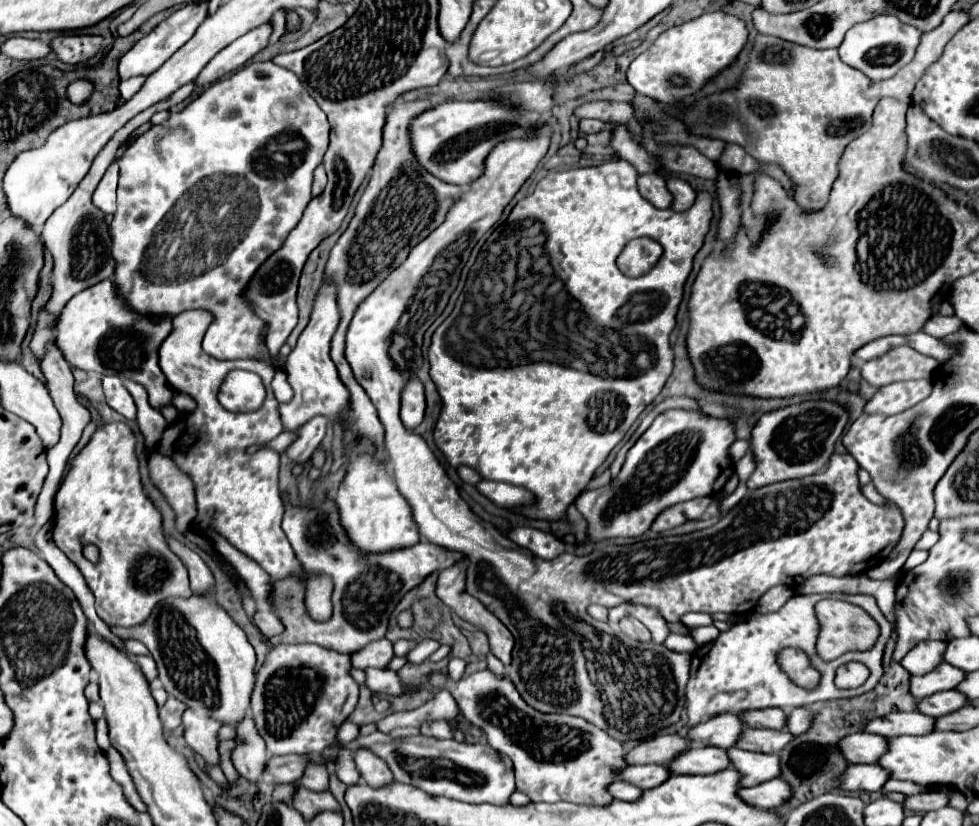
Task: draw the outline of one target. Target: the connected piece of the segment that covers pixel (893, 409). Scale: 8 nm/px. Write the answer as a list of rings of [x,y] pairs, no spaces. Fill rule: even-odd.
[[[930,380],[892,382],[880,388],[866,404],[865,414],[881,413],[886,416],[904,411],[924,400],[932,392]]]

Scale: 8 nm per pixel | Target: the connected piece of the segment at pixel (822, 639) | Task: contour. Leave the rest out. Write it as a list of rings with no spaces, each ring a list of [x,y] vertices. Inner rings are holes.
[[[820,600],[816,606],[816,618],[820,622],[820,632],[816,640],[816,652],[822,660],[834,660],[848,650],[868,650],[876,642],[880,628],[864,610],[842,600]]]

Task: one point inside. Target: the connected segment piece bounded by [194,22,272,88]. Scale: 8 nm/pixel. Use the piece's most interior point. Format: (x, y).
(235, 55)

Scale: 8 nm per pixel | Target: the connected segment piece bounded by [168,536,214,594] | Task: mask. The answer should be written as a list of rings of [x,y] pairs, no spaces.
[[[170,538],[170,548],[180,556],[180,560],[184,562],[188,574],[190,574],[190,588],[196,594],[212,594],[214,588],[214,576],[210,572],[210,568],[204,564],[204,560],[200,558],[198,552],[194,552],[192,548],[186,548],[184,544],[180,544],[178,540]]]

